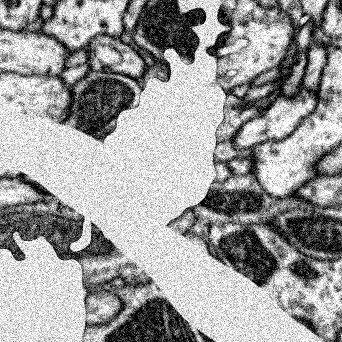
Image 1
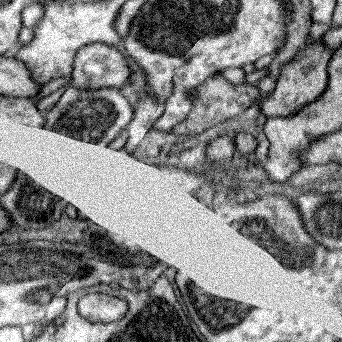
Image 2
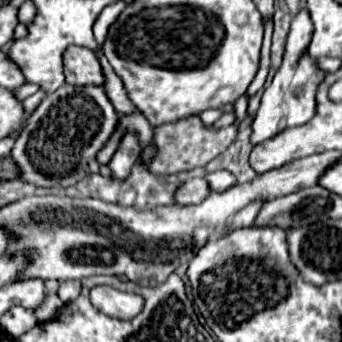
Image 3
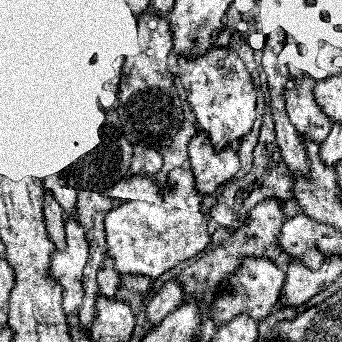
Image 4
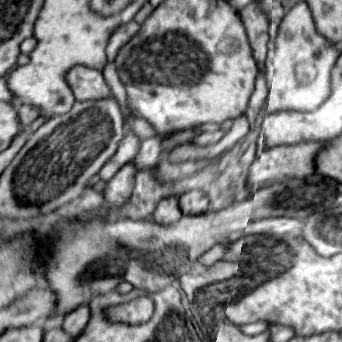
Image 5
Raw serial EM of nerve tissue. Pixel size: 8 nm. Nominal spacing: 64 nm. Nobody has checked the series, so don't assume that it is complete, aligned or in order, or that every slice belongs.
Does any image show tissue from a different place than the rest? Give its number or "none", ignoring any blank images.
4

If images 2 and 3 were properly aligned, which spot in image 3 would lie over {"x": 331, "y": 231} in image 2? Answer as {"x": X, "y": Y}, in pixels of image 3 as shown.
{"x": 310, "y": 260}

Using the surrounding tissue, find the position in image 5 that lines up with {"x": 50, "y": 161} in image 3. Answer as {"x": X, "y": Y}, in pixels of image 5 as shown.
{"x": 41, "y": 180}

